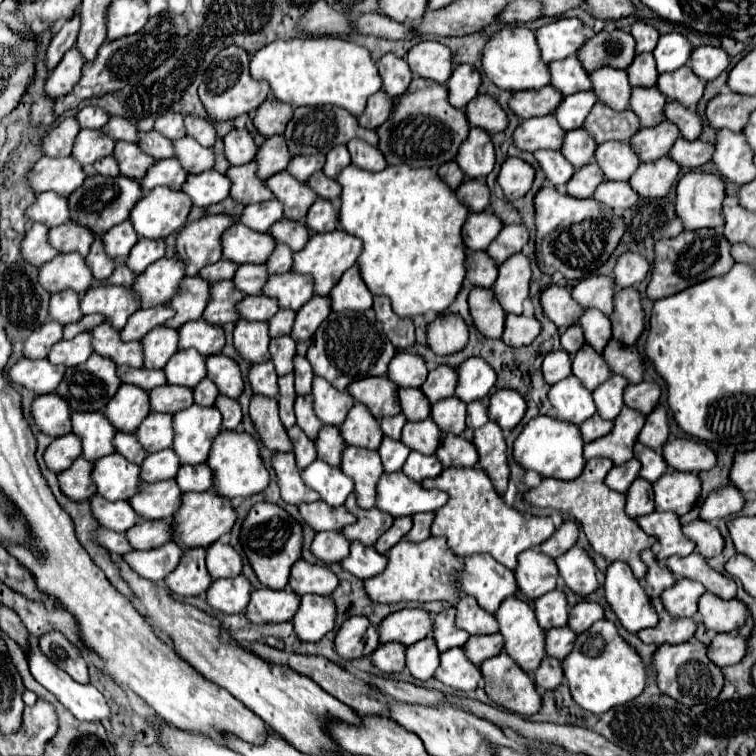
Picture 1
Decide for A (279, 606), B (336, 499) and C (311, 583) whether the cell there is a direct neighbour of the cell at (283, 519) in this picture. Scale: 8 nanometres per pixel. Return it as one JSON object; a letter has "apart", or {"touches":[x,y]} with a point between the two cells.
{"A":{"touches":[275,589]},"B":"apart","C":{"touches":[291,570]}}

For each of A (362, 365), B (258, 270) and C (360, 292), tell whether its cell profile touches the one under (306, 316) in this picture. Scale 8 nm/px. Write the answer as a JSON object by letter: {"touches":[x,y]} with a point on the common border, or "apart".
{"A":{"touches":[319,325]},"B":"apart","C":{"touches":[330,301]}}

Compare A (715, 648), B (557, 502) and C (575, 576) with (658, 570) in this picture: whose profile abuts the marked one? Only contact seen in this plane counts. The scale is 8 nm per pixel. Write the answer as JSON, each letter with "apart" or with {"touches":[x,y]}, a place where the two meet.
{"A":"apart","B":{"touches":[644,561]},"C":"apart"}

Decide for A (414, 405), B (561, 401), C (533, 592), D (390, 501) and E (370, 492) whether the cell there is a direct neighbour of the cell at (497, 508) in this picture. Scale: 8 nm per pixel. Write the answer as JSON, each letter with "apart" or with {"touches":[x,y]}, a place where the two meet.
{"A":"apart","B":"apart","C":{"touches":[521,553]},"D":{"touches":[437,489]},"E":"apart"}

